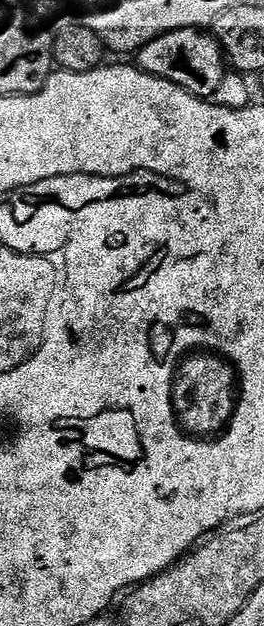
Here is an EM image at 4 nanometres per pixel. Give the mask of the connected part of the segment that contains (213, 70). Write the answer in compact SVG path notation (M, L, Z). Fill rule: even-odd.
M202 28L170 30L170 34L162 34L154 38L154 42L142 46L135 53L134 60L146 74L166 78L174 82L174 86L182 86L182 90L201 98L215 97L218 86L222 86L226 75L223 48L211 31Z

